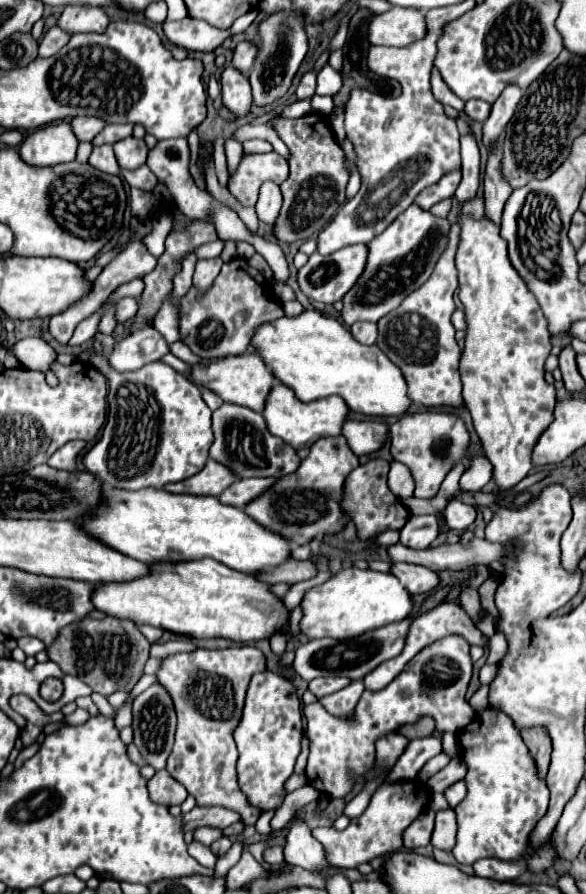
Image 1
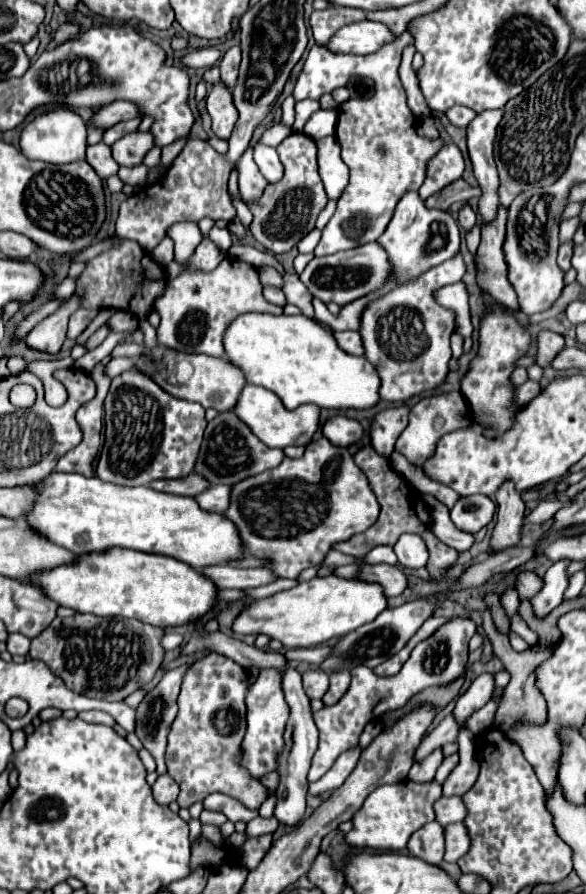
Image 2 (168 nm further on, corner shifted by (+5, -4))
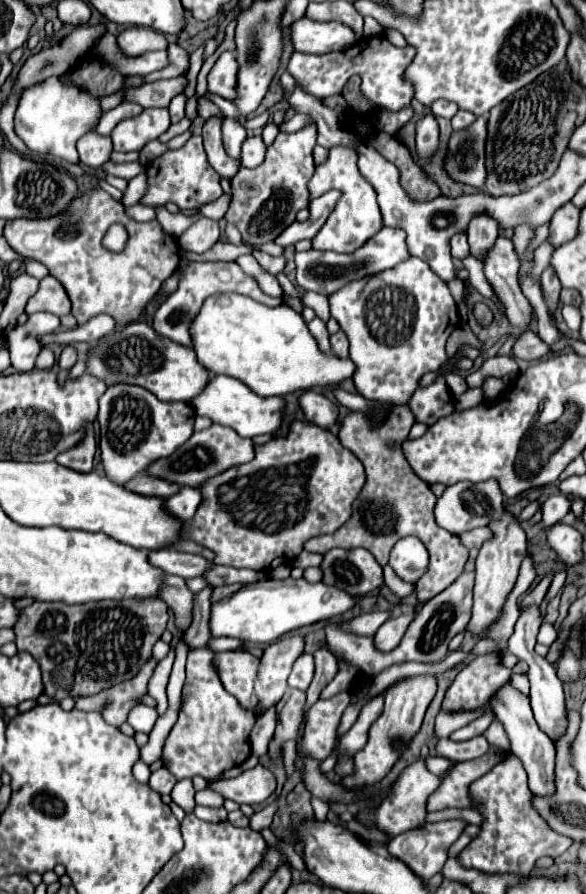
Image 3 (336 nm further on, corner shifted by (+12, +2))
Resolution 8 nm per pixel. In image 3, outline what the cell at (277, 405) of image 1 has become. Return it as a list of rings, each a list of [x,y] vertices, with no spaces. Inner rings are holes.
[[[228,375],[210,377],[208,385],[202,389],[200,395],[196,395],[190,401],[190,405],[194,407],[196,415],[208,417],[212,423],[230,427],[240,437],[274,433],[282,423],[282,411],[284,411],[284,401],[280,397],[260,397],[260,395],[252,393],[248,387],[240,385],[240,381],[236,381],[234,377],[228,377]]]

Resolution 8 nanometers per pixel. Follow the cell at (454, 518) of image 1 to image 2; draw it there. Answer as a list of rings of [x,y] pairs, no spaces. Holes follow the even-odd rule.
[[[469,495],[455,503],[451,509],[451,521],[457,529],[473,535],[493,519],[493,513],[495,503],[487,495]]]

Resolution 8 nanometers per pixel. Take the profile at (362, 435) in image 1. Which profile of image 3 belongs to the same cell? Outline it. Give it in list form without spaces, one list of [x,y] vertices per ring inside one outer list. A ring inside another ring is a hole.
[[[304,391],[298,397],[298,403],[304,411],[304,417],[322,429],[328,429],[338,421],[338,405],[316,391]]]

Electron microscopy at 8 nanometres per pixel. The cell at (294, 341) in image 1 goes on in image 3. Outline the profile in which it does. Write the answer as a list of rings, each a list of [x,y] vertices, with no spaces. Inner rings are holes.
[[[236,293],[208,297],[190,325],[190,337],[202,367],[214,375],[224,373],[236,377],[260,397],[286,395],[316,385],[338,385],[342,379],[350,379],[356,369],[350,359],[340,359],[332,353],[324,355],[304,319],[292,307],[266,307]]]

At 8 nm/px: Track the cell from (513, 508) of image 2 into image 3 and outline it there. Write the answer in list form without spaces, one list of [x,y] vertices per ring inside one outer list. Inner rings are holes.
[[[504,513],[502,519],[492,521],[492,525],[488,525],[494,531],[494,539],[486,541],[480,549],[480,555],[476,559],[476,585],[474,585],[474,605],[472,605],[472,617],[470,623],[466,625],[466,631],[476,637],[482,639],[488,635],[490,627],[496,623],[496,619],[502,613],[502,607],[508,599],[508,595],[514,589],[514,583],[518,579],[518,569],[520,563],[526,555],[526,533],[520,527],[520,523],[516,521],[516,517],[512,513]]]

